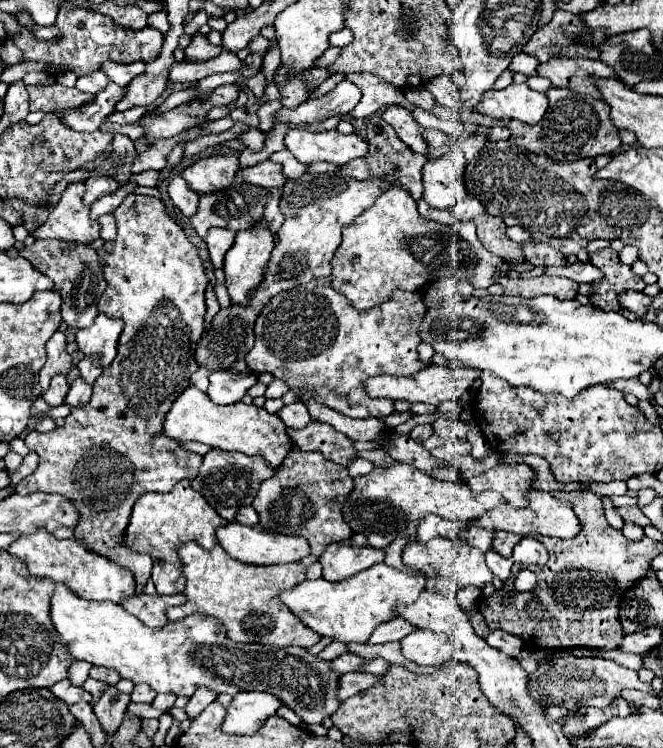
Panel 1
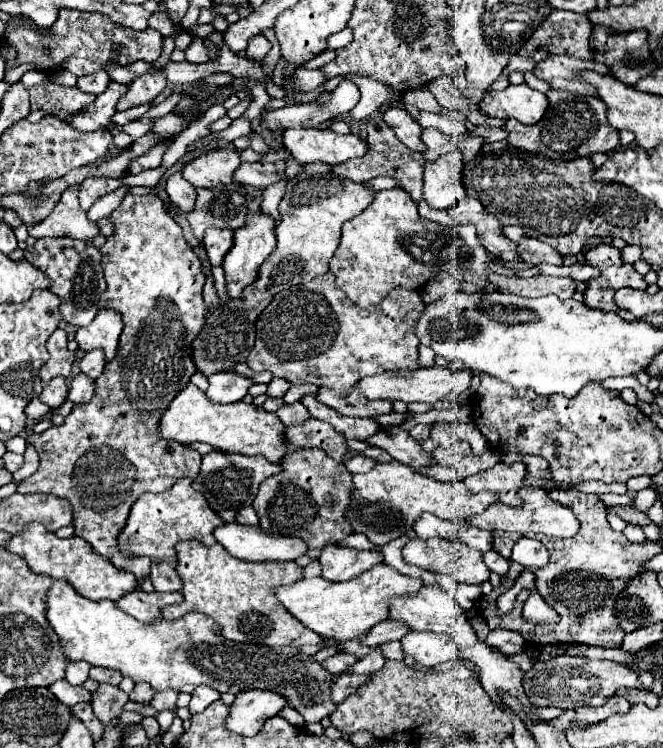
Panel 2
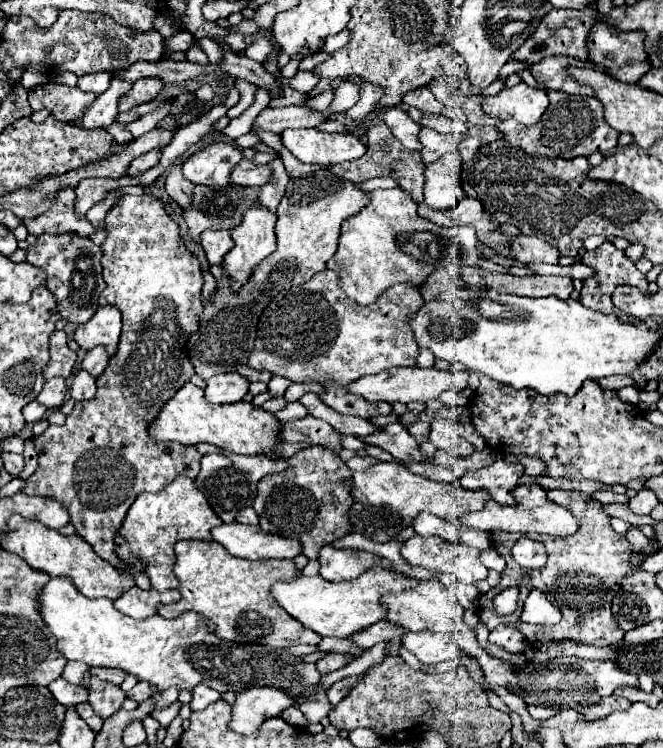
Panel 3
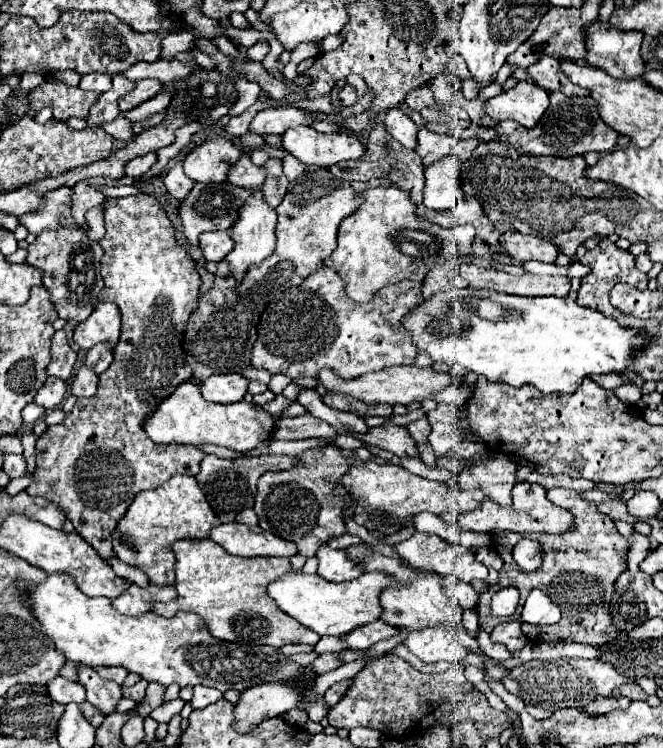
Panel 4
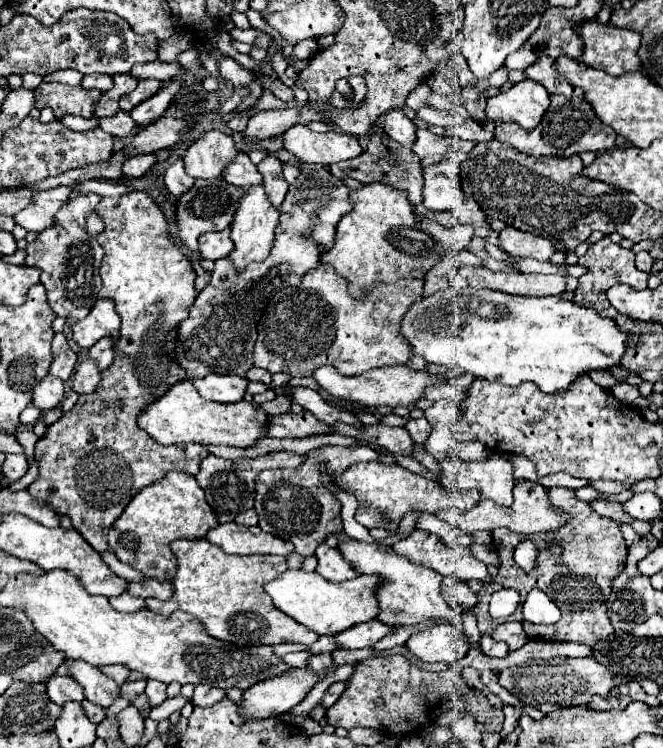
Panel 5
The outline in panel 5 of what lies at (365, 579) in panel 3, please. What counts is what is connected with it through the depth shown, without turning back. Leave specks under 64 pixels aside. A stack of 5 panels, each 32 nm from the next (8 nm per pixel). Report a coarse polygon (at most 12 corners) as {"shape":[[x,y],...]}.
{"shape":[[286,570],[264,588],[318,634],[376,618],[378,576]]}

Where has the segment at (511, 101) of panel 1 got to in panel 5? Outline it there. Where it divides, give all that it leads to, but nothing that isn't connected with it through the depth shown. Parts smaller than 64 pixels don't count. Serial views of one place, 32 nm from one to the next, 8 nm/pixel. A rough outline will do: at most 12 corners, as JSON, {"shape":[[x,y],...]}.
{"shape":[[522,80],[488,98],[486,116],[534,130],[550,94]]}

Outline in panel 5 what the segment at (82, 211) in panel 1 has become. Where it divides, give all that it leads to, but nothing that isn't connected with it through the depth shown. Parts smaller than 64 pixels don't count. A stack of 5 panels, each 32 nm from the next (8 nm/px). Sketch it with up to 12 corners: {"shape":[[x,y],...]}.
{"shape":[[68,186],[34,192],[14,222],[30,232],[52,226]]}

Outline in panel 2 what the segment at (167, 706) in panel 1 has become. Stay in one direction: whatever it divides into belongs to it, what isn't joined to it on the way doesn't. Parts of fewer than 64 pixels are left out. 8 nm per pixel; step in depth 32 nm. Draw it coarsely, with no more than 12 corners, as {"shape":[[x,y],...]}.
{"shape":[[156,692],[150,704],[157,711],[175,708],[178,693]]}

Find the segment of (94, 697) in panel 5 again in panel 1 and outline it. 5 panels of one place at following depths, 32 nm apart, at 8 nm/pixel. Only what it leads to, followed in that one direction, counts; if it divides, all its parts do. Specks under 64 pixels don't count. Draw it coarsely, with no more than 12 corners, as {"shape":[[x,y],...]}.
{"shape":[[106,686],[94,704],[104,732],[122,724],[130,696]]}

